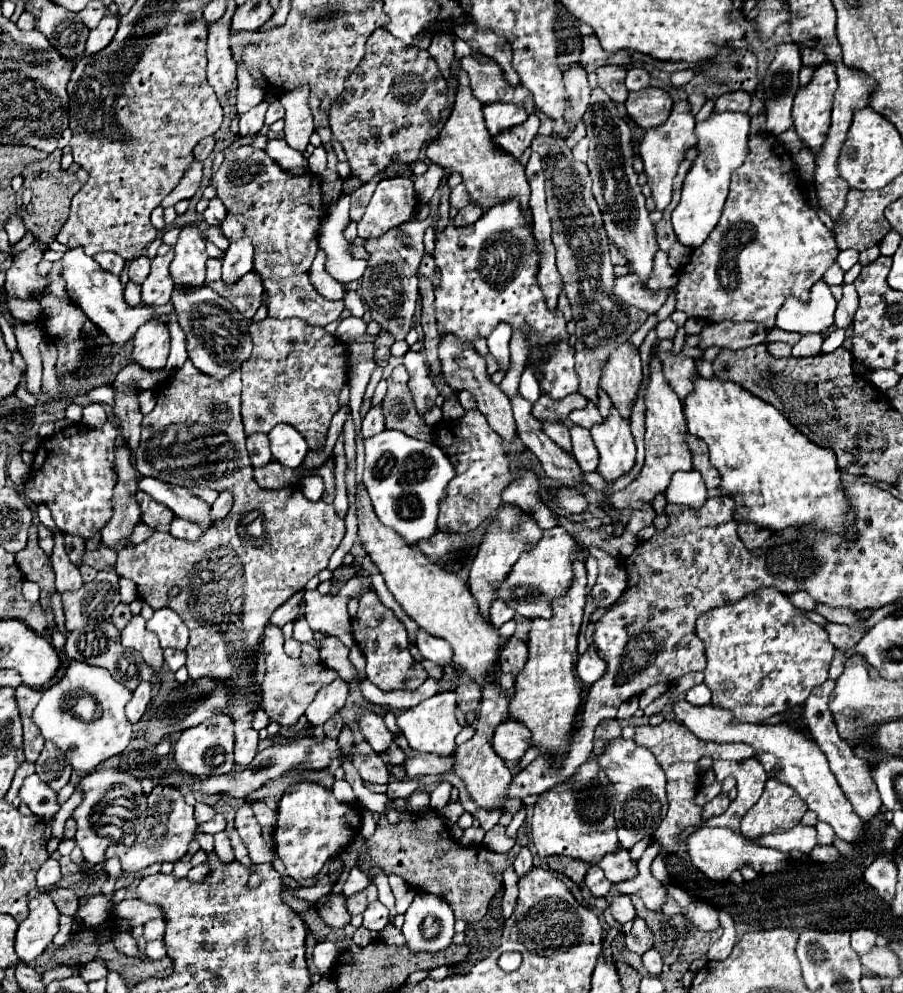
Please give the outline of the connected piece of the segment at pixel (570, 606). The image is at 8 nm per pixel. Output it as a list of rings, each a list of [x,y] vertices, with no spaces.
[[[581,559],[573,565],[575,581],[565,597],[553,601],[553,619],[535,619],[531,621],[529,635],[529,659],[521,675],[515,681],[515,695],[511,695],[509,715],[531,729],[533,739],[531,747],[539,747],[541,751],[553,751],[563,755],[569,739],[573,735],[573,719],[577,707],[581,703],[583,683],[577,677],[575,661],[577,661],[577,635],[583,623],[583,607],[585,607],[585,563]]]

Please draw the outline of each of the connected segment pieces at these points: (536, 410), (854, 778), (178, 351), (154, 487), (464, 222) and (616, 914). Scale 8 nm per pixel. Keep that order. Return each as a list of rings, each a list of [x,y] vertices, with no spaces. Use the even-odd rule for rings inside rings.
[[[573,393],[561,401],[553,401],[549,395],[541,395],[533,403],[533,417],[539,421],[563,421],[569,417],[571,411],[583,409],[589,403],[587,397],[581,397],[579,393]]]
[[[827,679],[823,685],[819,685],[819,687],[815,687],[815,689],[811,691],[809,699],[807,699],[805,705],[803,705],[803,709],[805,709],[805,719],[807,719],[807,725],[809,725],[809,729],[811,729],[811,737],[813,737],[815,743],[821,747],[821,751],[827,755],[829,765],[831,765],[831,771],[833,771],[833,775],[837,777],[839,787],[843,789],[843,793],[845,793],[847,799],[851,801],[855,813],[857,813],[861,819],[869,821],[869,819],[873,819],[873,817],[881,811],[881,805],[883,805],[883,803],[881,803],[881,797],[879,797],[879,793],[877,793],[877,785],[875,785],[875,781],[873,781],[873,777],[871,777],[869,765],[865,765],[865,761],[861,761],[859,757],[855,757],[851,745],[845,743],[845,741],[839,737],[839,733],[837,733],[833,715],[831,715],[831,711],[829,711],[829,707],[827,707],[829,695],[831,695],[833,687],[835,687],[835,681]]]
[[[173,309],[169,311],[167,327],[169,327],[169,333],[171,333],[171,355],[169,355],[169,359],[167,359],[165,369],[167,369],[169,373],[175,373],[175,371],[181,369],[181,365],[187,361],[187,349],[185,349],[185,333],[179,329],[177,315],[175,315]]]
[[[143,477],[143,479],[139,479],[139,489],[145,491],[147,495],[151,495],[155,501],[167,505],[177,517],[195,521],[197,525],[201,525],[203,531],[213,525],[211,507],[205,505],[205,501],[195,497],[193,493],[189,493],[189,489],[185,489],[185,487],[163,483],[163,481],[157,481],[151,477]]]
[[[470,203],[459,211],[454,218],[455,225],[457,227],[466,227],[475,223],[483,215],[483,210],[480,205],[476,203]]]
[[[617,895],[617,897],[613,897],[609,909],[613,913],[613,919],[619,921],[621,925],[627,923],[627,921],[633,921],[637,917],[635,915],[635,907],[633,907],[629,895]]]

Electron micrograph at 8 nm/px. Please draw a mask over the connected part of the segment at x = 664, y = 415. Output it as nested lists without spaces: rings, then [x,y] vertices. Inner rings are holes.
[[[651,357],[651,377],[649,377],[649,383],[647,383],[645,405],[647,405],[647,411],[645,411],[645,425],[647,425],[647,433],[645,433],[645,453],[647,453],[645,465],[643,465],[639,477],[629,487],[625,487],[623,491],[611,493],[611,503],[613,503],[613,507],[617,511],[645,509],[647,505],[651,505],[651,501],[657,495],[667,491],[675,471],[693,471],[691,451],[689,451],[689,445],[685,441],[687,423],[685,423],[681,399],[673,393],[673,389],[663,379],[661,363],[655,357]]]

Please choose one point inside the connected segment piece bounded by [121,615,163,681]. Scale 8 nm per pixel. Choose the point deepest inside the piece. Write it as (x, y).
(135, 636)

